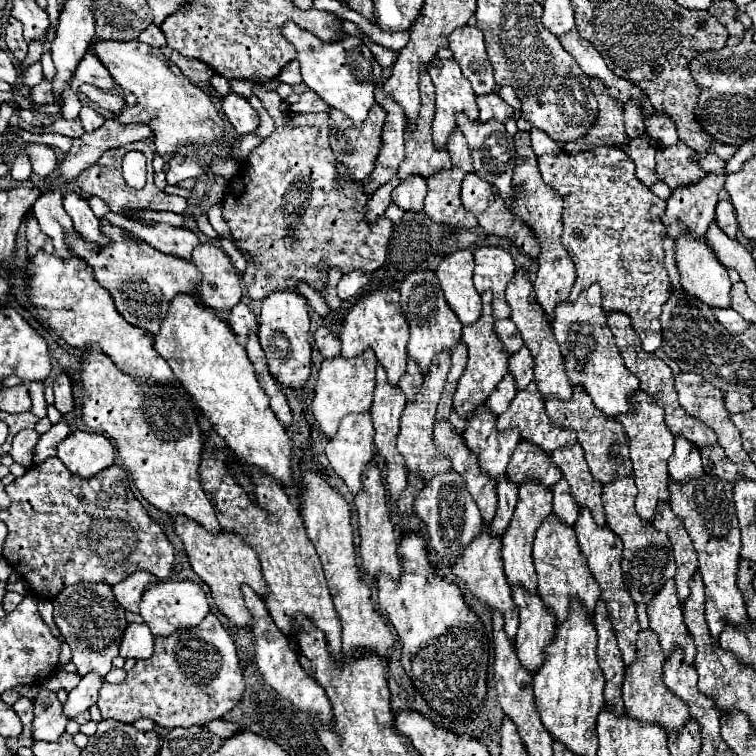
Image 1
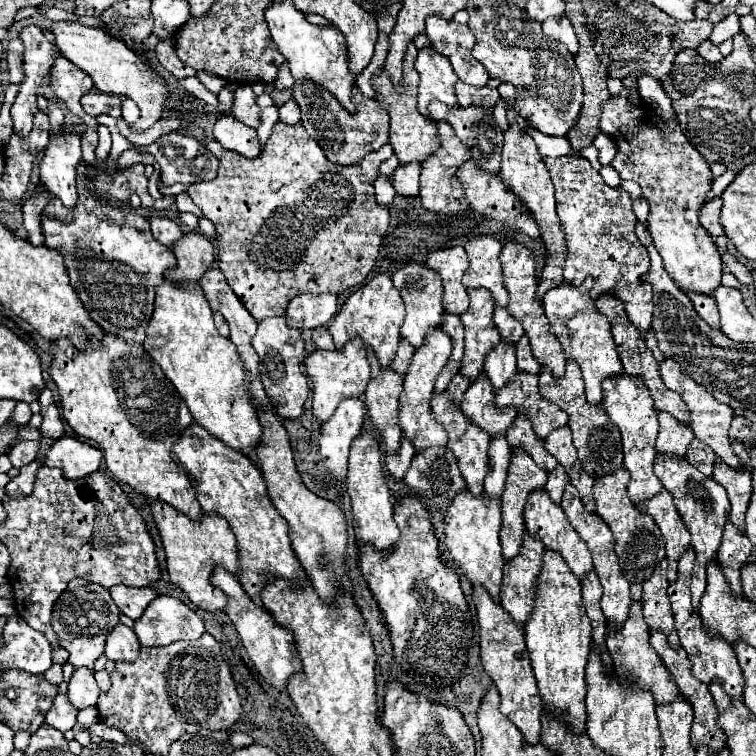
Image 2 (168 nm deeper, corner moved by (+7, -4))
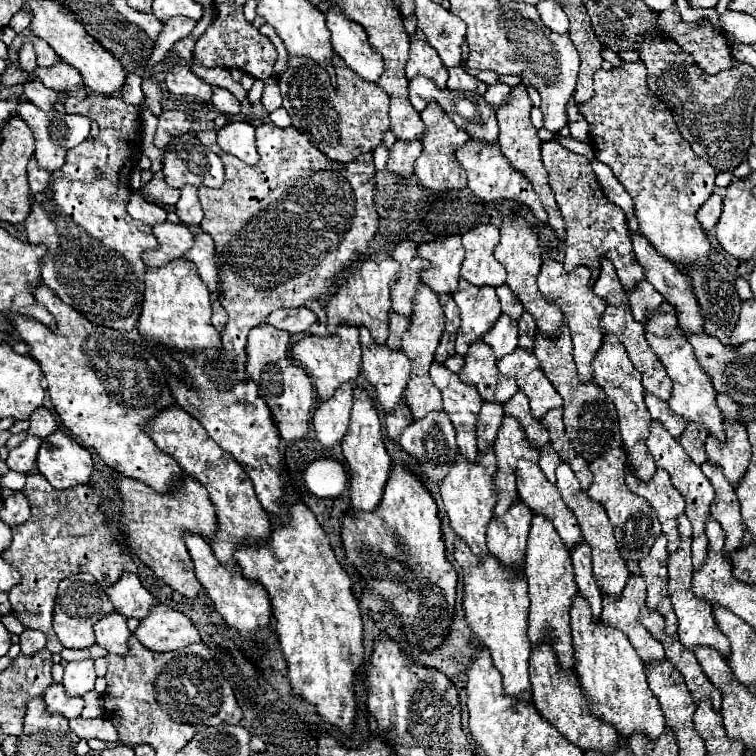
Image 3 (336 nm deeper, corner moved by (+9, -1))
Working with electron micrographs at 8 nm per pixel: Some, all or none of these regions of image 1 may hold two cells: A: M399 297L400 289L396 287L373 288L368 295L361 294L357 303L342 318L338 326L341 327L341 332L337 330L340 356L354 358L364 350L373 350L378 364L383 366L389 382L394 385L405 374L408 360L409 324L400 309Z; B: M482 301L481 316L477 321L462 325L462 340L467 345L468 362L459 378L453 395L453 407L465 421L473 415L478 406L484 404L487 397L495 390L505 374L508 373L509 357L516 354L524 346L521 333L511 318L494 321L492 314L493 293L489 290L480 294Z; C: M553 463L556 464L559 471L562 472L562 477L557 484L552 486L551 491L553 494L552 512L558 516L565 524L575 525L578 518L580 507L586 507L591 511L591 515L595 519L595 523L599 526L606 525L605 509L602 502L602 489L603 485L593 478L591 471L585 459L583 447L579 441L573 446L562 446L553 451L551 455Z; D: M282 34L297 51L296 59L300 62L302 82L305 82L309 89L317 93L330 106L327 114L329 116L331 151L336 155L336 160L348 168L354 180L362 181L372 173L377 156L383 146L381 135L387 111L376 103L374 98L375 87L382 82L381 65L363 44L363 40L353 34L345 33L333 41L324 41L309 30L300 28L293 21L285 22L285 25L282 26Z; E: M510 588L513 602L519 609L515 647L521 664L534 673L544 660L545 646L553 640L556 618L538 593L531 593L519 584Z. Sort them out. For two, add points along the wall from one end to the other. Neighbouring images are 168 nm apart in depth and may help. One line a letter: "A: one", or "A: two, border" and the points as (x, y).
A: one
B: two, border (494, 321), (493, 328), (509, 355)
C: two, border (562, 477), (566, 480), (570, 494), (579, 507)
D: two, border (376, 103), (368, 111), (359, 126), (354, 125), (338, 108), (330, 107)
E: one

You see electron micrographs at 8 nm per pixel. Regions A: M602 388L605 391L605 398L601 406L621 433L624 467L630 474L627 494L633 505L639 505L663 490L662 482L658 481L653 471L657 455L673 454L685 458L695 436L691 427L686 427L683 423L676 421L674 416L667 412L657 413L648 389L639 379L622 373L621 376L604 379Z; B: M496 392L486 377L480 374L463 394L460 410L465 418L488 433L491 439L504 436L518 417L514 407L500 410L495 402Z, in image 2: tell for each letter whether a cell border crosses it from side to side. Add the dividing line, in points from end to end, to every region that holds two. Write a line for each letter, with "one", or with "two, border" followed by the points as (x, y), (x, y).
A: two, border (657, 413), (658, 431), (655, 442), (657, 454)
B: one

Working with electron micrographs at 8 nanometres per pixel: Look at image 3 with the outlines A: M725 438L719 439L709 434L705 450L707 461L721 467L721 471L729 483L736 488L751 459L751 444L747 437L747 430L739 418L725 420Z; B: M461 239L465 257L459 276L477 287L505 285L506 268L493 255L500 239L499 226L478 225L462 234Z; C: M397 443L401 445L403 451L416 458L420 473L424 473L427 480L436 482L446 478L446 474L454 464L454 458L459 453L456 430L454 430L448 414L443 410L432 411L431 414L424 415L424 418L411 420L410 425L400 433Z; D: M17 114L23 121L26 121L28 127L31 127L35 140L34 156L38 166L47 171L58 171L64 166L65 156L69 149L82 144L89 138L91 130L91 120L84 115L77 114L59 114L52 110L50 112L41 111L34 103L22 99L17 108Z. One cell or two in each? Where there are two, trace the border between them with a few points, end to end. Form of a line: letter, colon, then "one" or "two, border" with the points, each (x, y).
A: one
B: one
C: one
D: one

